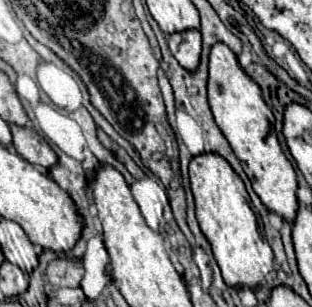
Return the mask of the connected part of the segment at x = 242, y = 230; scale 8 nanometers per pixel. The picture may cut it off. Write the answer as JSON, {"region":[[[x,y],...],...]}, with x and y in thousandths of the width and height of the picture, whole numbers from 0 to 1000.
{"region":[[[654,498],[609,524],[609,616],[628,655],[628,713],[667,779],[686,844],[731,935],[827,941],[878,883],[878,824],[833,752],[827,694],[788,629],[782,590],[737,550],[737,531],[692,498]]]}

